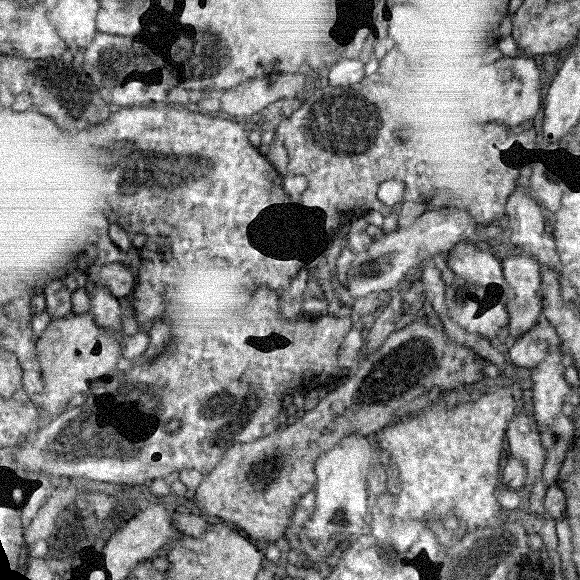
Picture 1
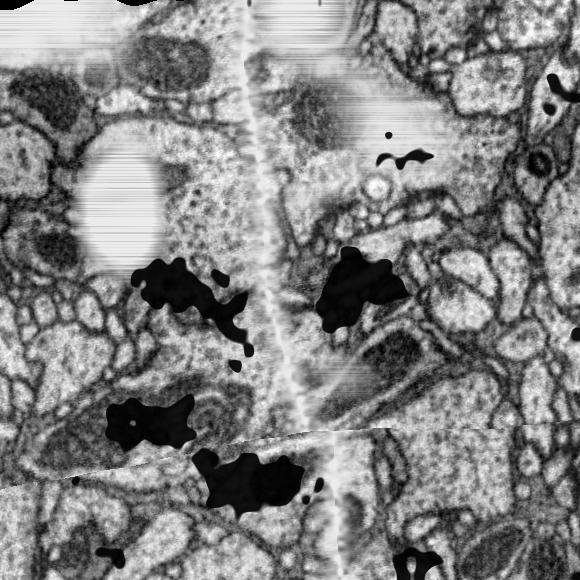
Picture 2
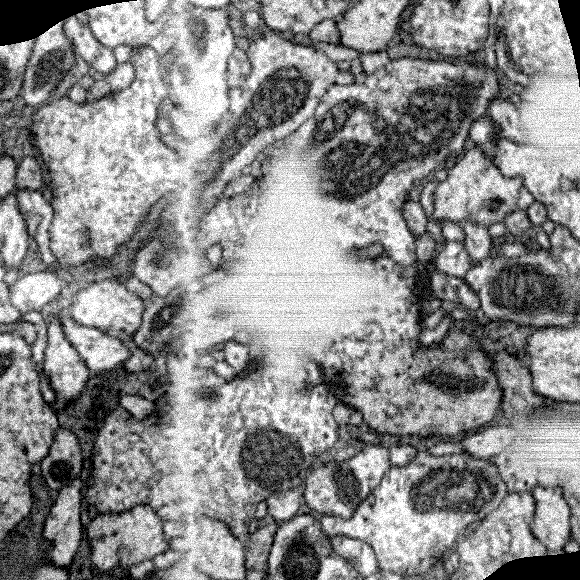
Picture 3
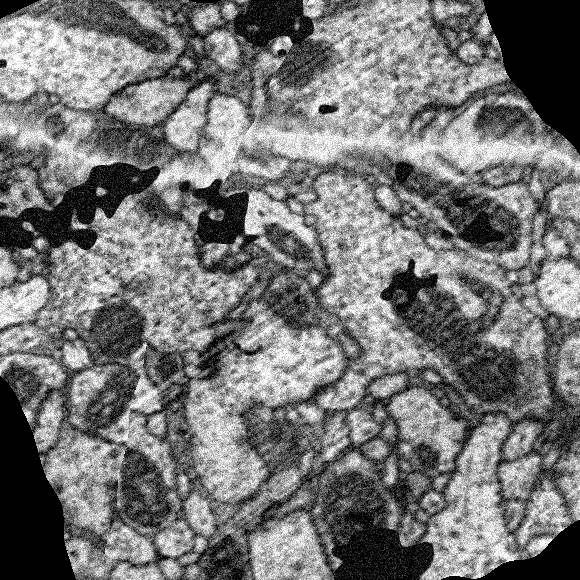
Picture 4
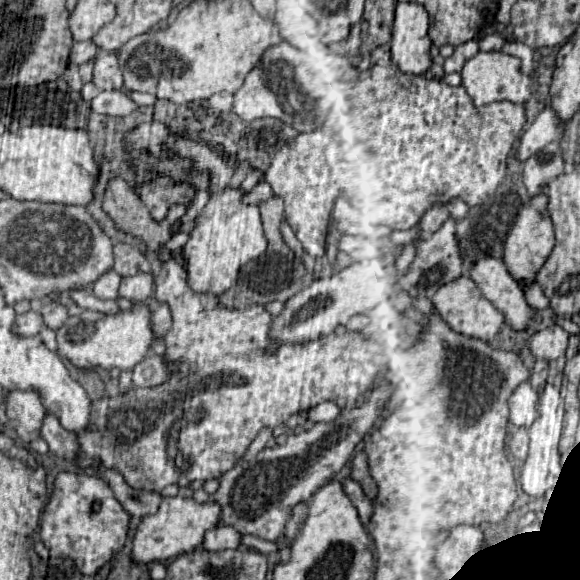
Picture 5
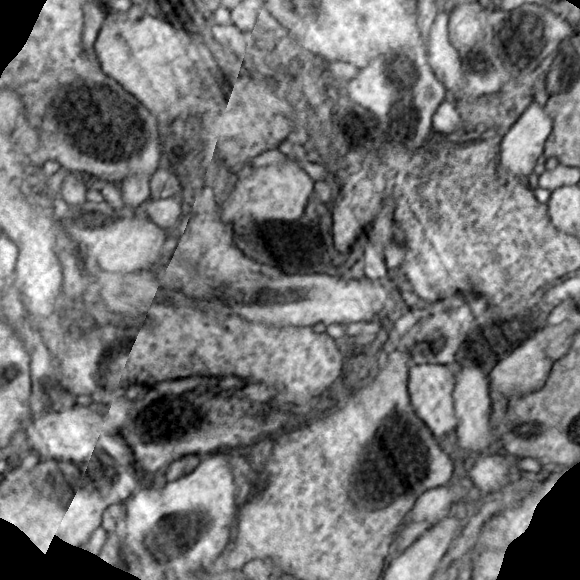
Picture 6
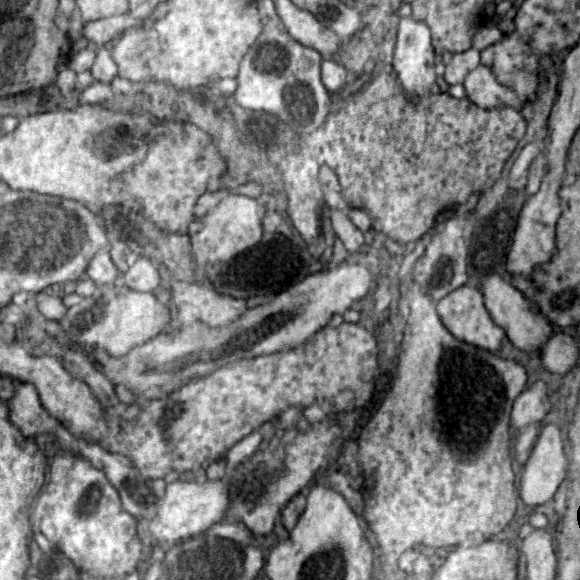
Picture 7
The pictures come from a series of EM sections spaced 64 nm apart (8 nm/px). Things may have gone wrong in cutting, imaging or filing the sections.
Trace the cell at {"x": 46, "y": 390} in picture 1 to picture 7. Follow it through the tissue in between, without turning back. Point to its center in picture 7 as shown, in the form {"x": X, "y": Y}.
{"x": 117, "y": 319}

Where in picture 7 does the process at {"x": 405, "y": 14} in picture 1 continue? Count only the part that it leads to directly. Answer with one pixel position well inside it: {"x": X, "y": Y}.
{"x": 414, "y": 55}

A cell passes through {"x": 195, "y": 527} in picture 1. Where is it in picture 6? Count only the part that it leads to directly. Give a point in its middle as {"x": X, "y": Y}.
{"x": 116, "y": 446}

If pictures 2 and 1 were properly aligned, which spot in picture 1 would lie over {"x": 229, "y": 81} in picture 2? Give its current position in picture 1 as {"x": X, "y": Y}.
{"x": 238, "y": 71}

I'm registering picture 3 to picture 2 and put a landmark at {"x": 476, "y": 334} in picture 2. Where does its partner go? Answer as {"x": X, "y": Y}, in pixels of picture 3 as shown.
{"x": 85, "y": 290}

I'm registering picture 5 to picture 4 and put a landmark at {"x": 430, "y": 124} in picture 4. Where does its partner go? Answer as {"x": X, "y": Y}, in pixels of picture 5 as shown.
{"x": 367, "y": 493}

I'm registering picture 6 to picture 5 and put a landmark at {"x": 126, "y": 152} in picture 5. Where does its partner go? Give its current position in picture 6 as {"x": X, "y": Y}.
{"x": 222, "y": 89}

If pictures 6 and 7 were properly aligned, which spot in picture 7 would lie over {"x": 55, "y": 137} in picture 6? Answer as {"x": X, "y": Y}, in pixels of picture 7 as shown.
{"x": 8, "y": 270}

